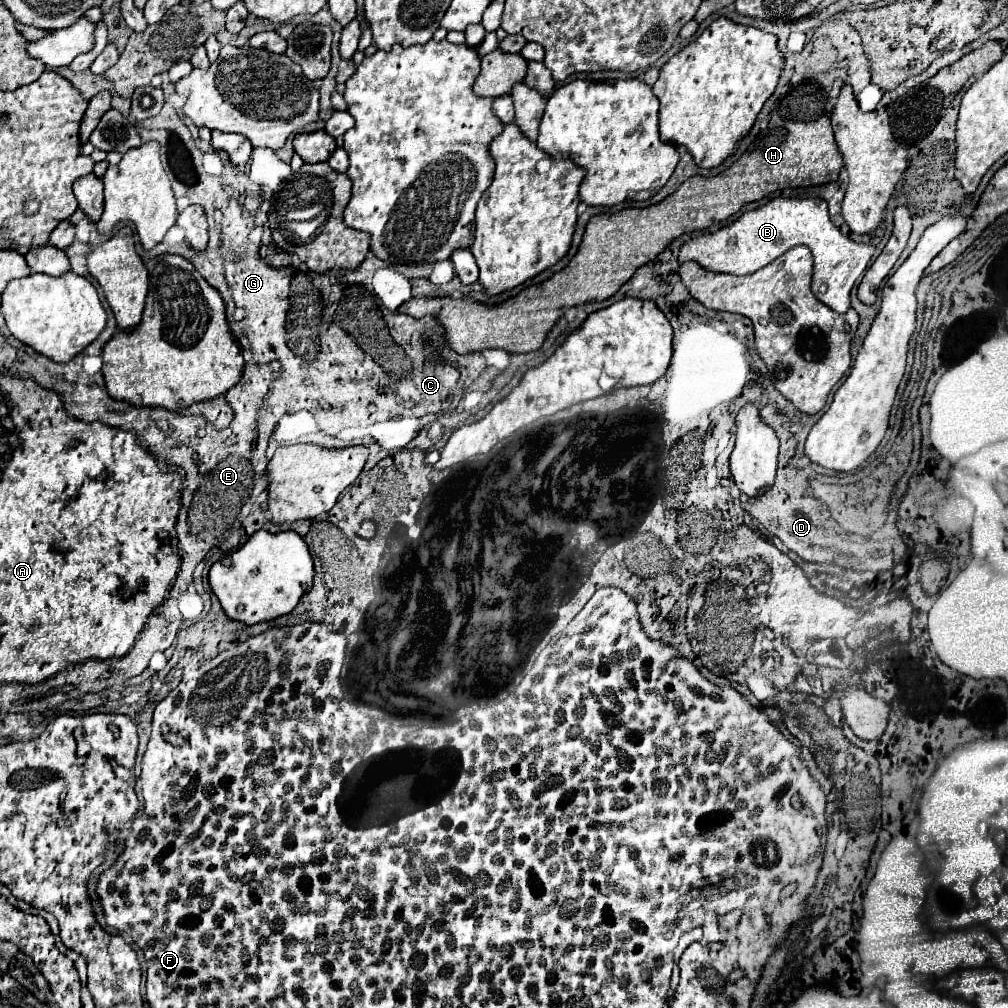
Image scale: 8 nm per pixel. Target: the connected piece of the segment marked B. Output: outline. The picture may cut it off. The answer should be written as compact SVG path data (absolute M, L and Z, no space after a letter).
M774 198L756 210L744 212L732 224L722 226L716 232L688 240L682 246L678 260L696 260L700 266L714 272L752 274L798 244L808 246L814 256L814 296L832 310L844 314L850 308L850 290L866 270L874 254L874 246L860 244L844 236L826 218L826 202L820 198Z

